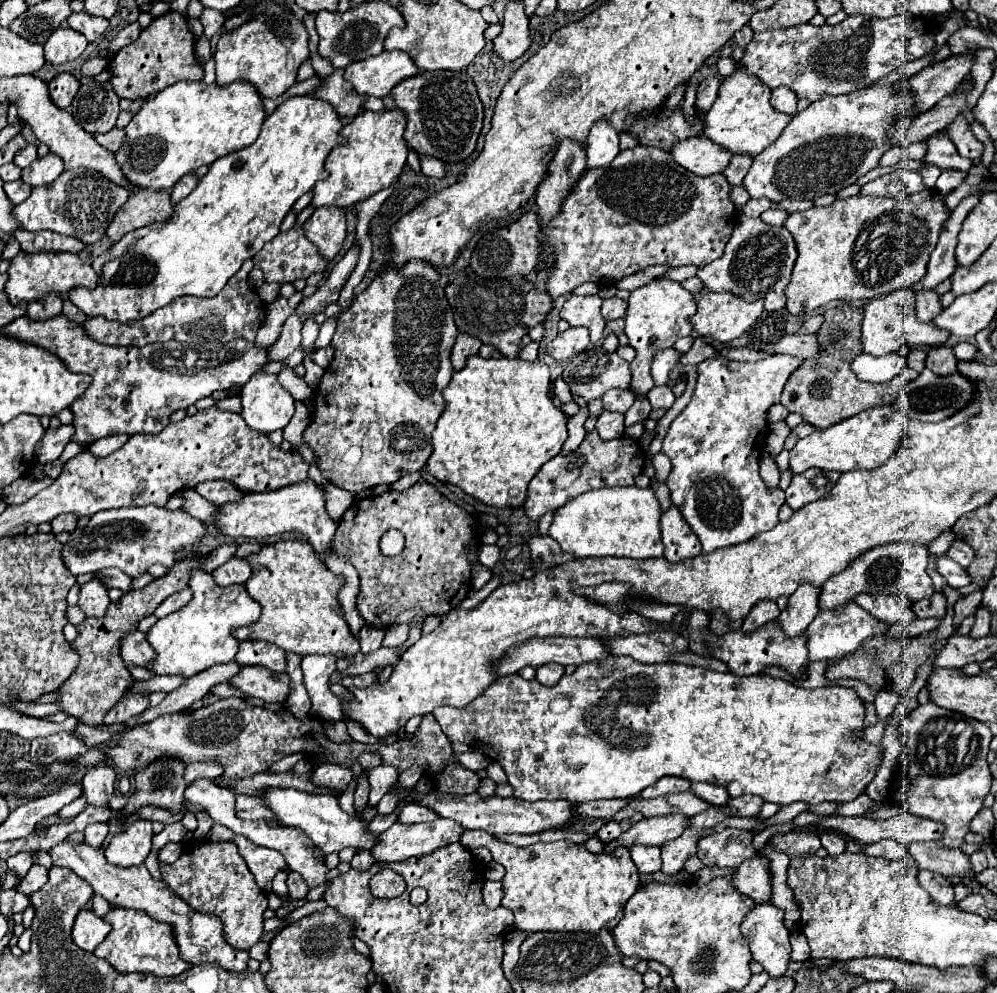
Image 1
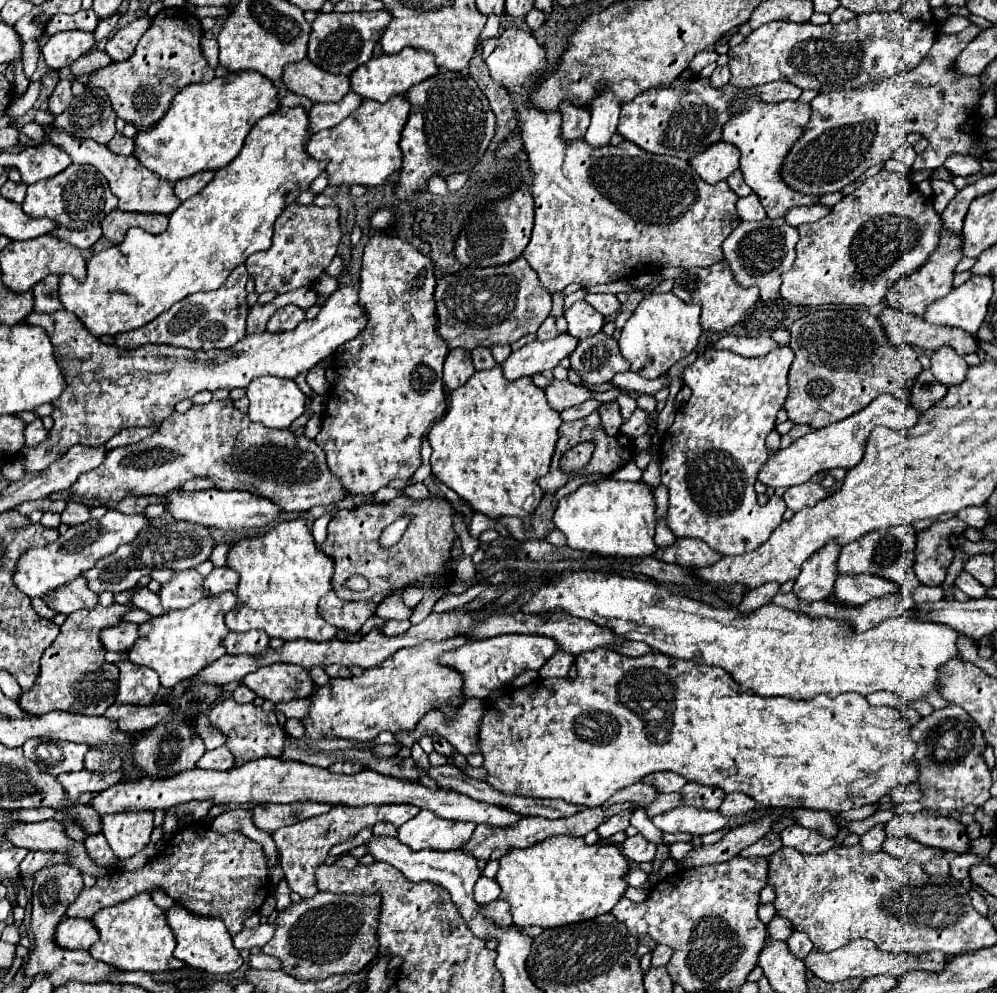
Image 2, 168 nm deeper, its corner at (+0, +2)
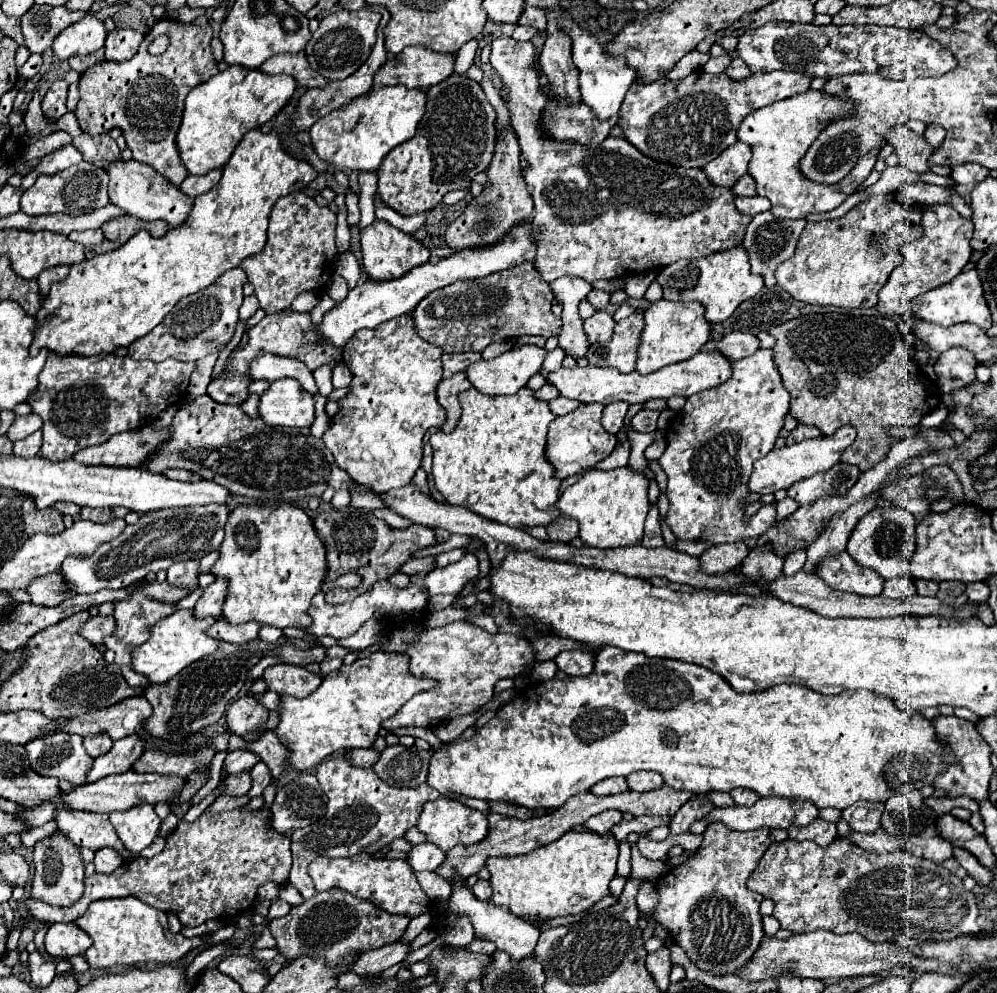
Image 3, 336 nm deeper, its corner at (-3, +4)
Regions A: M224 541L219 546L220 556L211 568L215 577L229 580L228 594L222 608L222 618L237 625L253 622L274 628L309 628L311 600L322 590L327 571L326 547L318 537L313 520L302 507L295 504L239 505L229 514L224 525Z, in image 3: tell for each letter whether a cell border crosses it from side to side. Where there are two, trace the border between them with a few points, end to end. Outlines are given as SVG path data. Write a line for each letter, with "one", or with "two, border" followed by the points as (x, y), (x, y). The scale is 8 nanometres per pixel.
A: one

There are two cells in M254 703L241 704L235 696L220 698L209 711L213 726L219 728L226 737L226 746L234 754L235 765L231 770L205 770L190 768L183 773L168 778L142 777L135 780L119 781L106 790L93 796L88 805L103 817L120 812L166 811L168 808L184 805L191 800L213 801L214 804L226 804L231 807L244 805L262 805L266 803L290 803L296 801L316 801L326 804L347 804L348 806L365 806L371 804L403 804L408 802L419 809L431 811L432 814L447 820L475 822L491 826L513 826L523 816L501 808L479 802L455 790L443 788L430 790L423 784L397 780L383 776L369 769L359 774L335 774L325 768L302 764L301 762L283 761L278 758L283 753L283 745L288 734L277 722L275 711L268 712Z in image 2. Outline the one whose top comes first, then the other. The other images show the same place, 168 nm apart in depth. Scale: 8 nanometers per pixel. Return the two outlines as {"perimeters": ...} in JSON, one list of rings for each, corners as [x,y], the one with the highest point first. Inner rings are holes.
{"perimeters":[[[[230,695],[226,699],[220,698],[209,711],[210,721],[224,734],[226,746],[234,754],[234,767],[246,764],[250,760],[258,760],[258,758],[277,758],[283,753],[283,745],[286,743],[288,734],[277,722],[275,711],[265,712],[261,707],[254,703],[241,704],[236,701],[235,696]]],[[[278,757],[258,758],[231,770],[205,770],[190,768],[183,773],[168,778],[142,777],[135,780],[119,781],[106,790],[93,796],[88,805],[103,817],[107,814],[120,812],[166,811],[168,808],[184,805],[191,800],[213,801],[214,804],[226,804],[231,807],[244,805],[262,805],[266,803],[290,803],[296,801],[316,801],[326,804],[347,804],[348,806],[365,806],[371,804],[403,804],[408,802],[419,809],[431,811],[432,814],[447,820],[475,822],[491,826],[513,826],[523,816],[501,808],[479,802],[455,790],[443,788],[430,790],[423,784],[397,780],[391,776],[383,776],[369,769],[359,774],[335,774],[325,768],[302,764],[301,762],[283,761]]]]}

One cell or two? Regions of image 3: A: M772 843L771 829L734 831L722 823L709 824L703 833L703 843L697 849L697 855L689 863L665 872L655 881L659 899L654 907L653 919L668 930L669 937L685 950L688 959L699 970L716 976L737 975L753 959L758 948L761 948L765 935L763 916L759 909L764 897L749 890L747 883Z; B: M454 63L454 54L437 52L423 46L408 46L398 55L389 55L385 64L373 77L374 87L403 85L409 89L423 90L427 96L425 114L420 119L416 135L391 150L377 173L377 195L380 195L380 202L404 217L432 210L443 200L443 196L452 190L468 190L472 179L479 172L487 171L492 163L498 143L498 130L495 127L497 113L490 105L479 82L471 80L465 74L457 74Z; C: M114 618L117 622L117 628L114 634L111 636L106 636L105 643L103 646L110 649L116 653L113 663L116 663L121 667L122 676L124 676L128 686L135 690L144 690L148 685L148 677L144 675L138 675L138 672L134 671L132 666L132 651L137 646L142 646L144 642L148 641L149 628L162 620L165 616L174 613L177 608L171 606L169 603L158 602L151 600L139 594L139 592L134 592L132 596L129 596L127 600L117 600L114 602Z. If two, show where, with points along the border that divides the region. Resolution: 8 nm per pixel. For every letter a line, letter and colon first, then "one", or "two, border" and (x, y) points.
A: one
B: two, border (454, 70), (440, 83), (430, 86), (425, 91)
C: one

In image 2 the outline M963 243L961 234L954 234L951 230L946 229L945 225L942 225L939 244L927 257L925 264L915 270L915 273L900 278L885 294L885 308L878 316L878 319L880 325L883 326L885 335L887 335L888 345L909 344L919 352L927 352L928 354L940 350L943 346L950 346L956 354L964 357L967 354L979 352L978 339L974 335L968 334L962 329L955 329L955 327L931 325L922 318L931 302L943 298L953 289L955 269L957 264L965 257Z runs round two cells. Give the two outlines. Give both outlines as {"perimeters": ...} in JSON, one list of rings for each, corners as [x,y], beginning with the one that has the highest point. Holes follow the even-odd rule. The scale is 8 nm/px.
{"perimeters":[[[[942,225],[937,248],[927,257],[925,264],[915,270],[915,273],[900,278],[894,286],[891,286],[891,289],[885,294],[885,305],[891,306],[894,310],[903,311],[904,314],[915,314],[915,316],[922,317],[931,302],[943,298],[953,289],[955,269],[957,264],[965,257],[963,243],[961,234],[954,234],[951,230],[946,229],[945,225]]],[[[885,305],[881,314],[878,316],[880,325],[883,326],[884,333],[888,338],[888,345],[897,346],[900,344],[909,344],[915,347],[919,352],[928,354],[940,350],[943,346],[950,346],[959,356],[979,352],[980,346],[978,339],[974,335],[968,334],[965,330],[955,329],[949,326],[931,325],[925,322],[921,316],[915,314],[904,314],[903,311],[894,310],[891,306]]]]}

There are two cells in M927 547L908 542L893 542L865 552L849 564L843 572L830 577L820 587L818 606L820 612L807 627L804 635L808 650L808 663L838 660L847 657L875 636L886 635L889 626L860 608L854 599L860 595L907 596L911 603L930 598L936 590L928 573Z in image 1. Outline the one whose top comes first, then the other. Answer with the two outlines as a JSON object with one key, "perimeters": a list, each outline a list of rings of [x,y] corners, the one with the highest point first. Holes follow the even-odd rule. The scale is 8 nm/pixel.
{"perimeters":[[[[893,542],[865,552],[849,564],[843,572],[830,577],[820,587],[818,606],[820,611],[831,610],[854,601],[860,595],[907,596],[911,603],[930,598],[936,590],[928,573],[927,547],[908,542]]],[[[855,601],[838,606],[838,608],[820,611],[804,633],[808,650],[808,663],[847,657],[848,654],[862,649],[862,646],[873,637],[886,635],[889,628],[887,624],[880,622],[865,609],[860,608]]]]}

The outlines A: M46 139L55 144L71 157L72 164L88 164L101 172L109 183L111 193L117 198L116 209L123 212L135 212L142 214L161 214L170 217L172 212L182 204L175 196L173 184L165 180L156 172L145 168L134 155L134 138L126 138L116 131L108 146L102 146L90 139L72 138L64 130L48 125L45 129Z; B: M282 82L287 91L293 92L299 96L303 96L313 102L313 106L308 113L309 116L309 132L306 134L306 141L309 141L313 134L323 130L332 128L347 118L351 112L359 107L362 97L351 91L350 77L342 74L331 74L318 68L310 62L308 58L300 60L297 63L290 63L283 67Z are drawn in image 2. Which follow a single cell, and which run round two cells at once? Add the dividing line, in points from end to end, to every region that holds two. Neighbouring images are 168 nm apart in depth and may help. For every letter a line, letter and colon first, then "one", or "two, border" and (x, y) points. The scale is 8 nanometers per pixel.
A: two, border (108, 146), (115, 153), (133, 155)
B: two, border (350, 91), (336, 102), (313, 103)

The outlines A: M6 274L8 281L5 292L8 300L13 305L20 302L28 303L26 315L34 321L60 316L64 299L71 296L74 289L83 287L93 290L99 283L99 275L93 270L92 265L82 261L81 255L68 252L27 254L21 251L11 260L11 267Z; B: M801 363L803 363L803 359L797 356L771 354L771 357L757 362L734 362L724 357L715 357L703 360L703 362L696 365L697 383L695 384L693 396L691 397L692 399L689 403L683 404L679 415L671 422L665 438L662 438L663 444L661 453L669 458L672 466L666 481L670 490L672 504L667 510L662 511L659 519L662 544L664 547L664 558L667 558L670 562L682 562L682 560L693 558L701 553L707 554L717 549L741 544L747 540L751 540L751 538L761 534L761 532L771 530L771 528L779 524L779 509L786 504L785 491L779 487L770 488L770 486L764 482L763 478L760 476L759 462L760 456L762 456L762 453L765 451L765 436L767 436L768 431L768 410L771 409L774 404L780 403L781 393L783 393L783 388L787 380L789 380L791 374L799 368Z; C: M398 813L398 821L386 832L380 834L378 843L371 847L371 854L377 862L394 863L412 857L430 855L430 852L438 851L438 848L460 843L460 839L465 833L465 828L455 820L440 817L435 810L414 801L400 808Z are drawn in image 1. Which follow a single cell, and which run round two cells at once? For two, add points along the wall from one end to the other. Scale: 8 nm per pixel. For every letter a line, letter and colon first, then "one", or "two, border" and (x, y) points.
A: two, border (64, 298), (61, 295), (50, 294), (28, 303)
B: two, border (672, 504), (678, 508), (682, 518), (696, 536), (702, 552)
C: two, border (439, 817), (426, 822), (408, 824), (398, 822)

